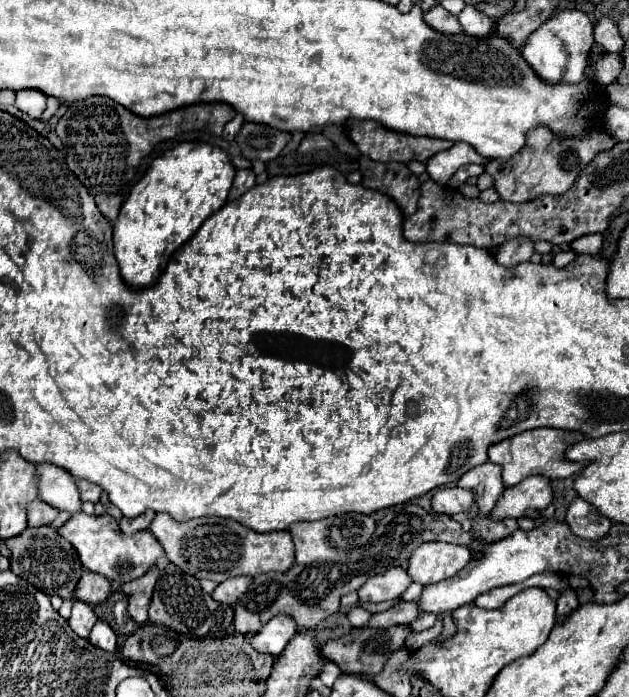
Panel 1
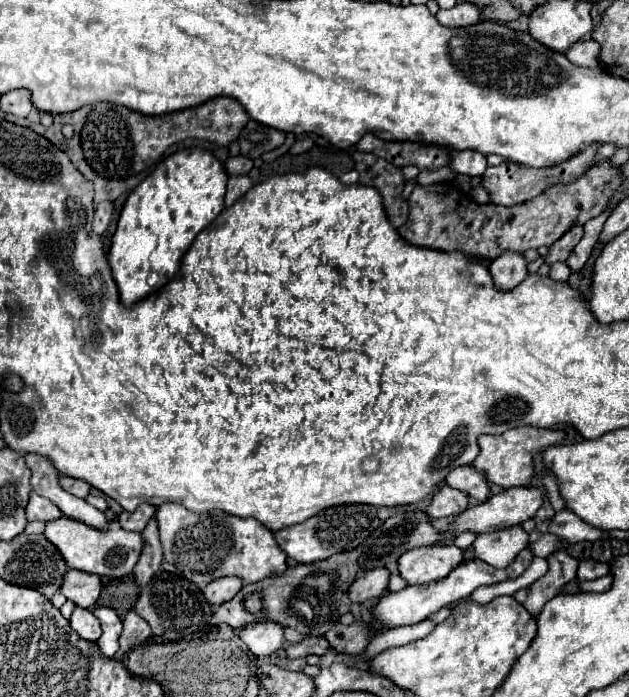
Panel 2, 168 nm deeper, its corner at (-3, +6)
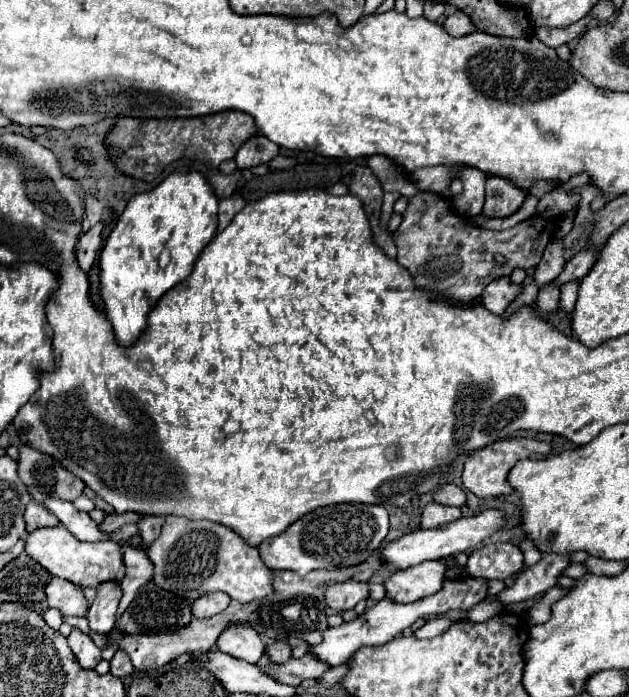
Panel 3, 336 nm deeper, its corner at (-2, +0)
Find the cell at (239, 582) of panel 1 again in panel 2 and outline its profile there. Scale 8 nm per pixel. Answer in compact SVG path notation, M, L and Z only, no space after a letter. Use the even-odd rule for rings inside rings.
M222 577L222 579L206 585L202 591L204 591L204 597L210 605L222 605L222 603L230 601L242 589L242 585L244 583L238 581L236 577Z

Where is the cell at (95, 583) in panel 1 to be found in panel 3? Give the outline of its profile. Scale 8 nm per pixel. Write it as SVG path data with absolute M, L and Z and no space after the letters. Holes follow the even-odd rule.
M53 577L47 587L47 603L55 609L59 609L63 615L73 615L73 617L85 617L87 615L87 599L83 595L83 589L65 581Z

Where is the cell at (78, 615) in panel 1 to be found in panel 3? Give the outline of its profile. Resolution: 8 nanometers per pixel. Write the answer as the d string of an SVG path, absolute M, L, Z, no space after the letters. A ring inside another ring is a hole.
M73 629L67 639L69 639L69 647L77 655L81 667L89 669L89 667L95 667L101 661L101 649L83 631Z

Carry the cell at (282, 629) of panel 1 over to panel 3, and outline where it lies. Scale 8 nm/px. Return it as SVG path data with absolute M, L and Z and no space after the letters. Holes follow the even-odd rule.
M233 625L227 631L223 631L217 641L217 647L219 651L243 659L247 663L257 663L265 651L261 635L253 631L253 627L245 625Z

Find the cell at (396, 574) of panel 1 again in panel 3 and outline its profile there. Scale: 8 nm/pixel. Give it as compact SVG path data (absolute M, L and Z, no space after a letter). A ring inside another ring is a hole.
M355 579L329 585L325 591L327 605L335 611L353 609L359 601L369 599L369 583L359 583Z

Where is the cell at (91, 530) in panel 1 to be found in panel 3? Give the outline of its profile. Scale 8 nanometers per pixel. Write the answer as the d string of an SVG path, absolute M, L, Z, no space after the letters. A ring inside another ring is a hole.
M45 527L29 533L25 537L25 551L41 565L45 567L53 577L67 579L81 587L99 587L107 581L117 581L123 577L123 553L121 543L115 541L99 541L99 543L83 543L75 539L65 527Z

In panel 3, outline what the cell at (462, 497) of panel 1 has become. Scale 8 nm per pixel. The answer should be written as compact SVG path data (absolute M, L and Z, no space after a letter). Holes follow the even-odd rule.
M433 501L433 503L429 503L423 509L421 529L431 529L431 527L437 527L437 525L455 521L459 517L461 517L461 509L459 507L447 507L447 505L441 505L441 503Z

